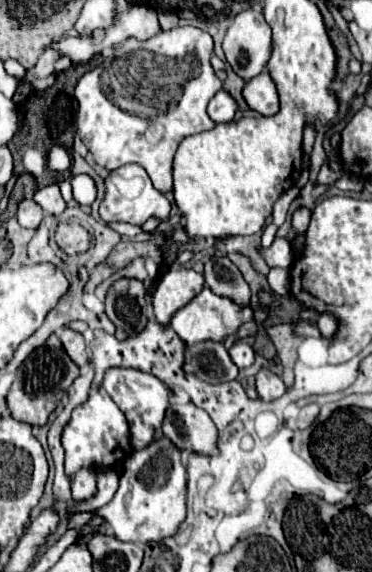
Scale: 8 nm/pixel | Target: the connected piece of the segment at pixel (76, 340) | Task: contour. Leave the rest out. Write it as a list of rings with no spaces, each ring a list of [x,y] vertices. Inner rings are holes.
[[[63,327],[59,331],[59,339],[67,351],[67,355],[79,365],[83,367],[87,361],[89,361],[89,355],[87,355],[87,349],[85,349],[85,339],[81,333],[69,329],[69,327]]]

